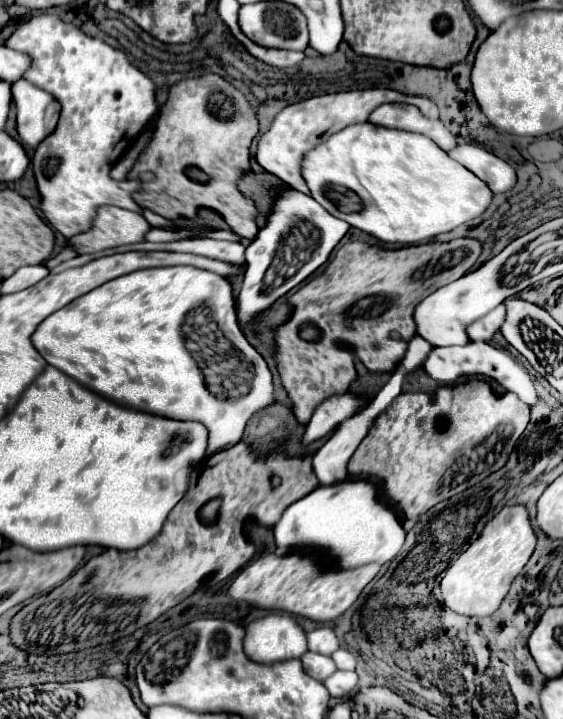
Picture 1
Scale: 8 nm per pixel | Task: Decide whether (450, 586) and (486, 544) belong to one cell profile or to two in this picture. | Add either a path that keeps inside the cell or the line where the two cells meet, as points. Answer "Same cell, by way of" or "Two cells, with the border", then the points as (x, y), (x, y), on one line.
Same cell, by way of (475, 550)

